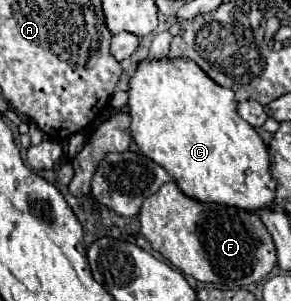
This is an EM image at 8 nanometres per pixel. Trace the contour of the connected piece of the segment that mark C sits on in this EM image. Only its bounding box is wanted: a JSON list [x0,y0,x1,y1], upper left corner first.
[129,58,275,210]

